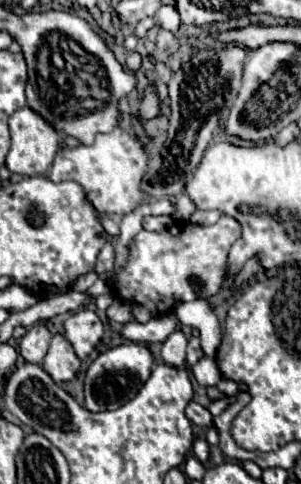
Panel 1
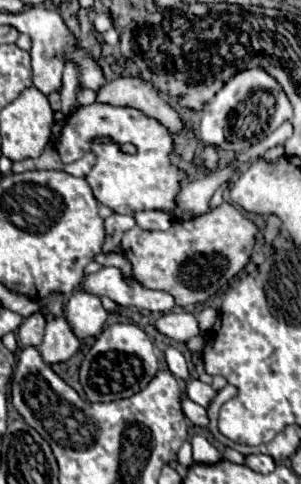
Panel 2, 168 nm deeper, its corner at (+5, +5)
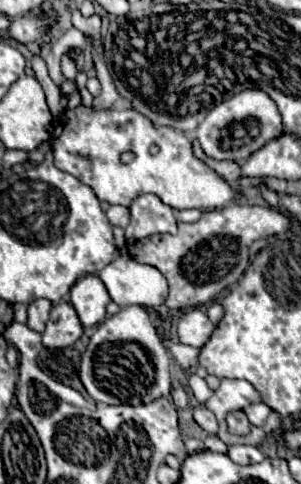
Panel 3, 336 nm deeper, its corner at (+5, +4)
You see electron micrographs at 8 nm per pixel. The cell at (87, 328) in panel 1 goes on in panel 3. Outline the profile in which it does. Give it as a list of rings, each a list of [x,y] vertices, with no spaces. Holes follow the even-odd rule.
[[[83,277],[71,289],[69,303],[75,307],[83,327],[95,327],[105,319],[105,307],[111,301],[105,285],[97,277]]]

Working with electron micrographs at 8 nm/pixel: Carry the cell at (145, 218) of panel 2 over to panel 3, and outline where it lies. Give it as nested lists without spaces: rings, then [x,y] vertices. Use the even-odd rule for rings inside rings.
[[[141,195],[137,197],[131,207],[131,223],[125,229],[125,237],[129,241],[143,239],[155,233],[173,233],[177,231],[175,213],[171,207],[163,205],[157,195]]]

